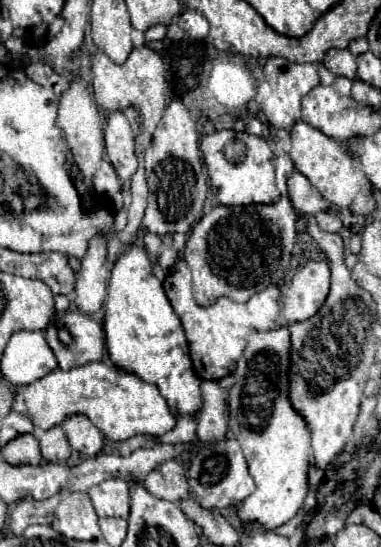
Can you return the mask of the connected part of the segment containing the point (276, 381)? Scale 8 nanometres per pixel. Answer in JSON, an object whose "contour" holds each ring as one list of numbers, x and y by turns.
{"contour":[[284,327,272,331,250,331,246,335,246,351,238,361,234,371,236,385,230,389,230,431,234,433,240,449,244,451,248,473,252,475,256,487,244,503,238,507,238,519,260,521,266,529,276,529,278,525,290,521,304,505,304,497,308,495,308,469,312,463,312,447,308,425,304,423,302,415,292,407,288,399,288,363,290,363,290,333]]}

